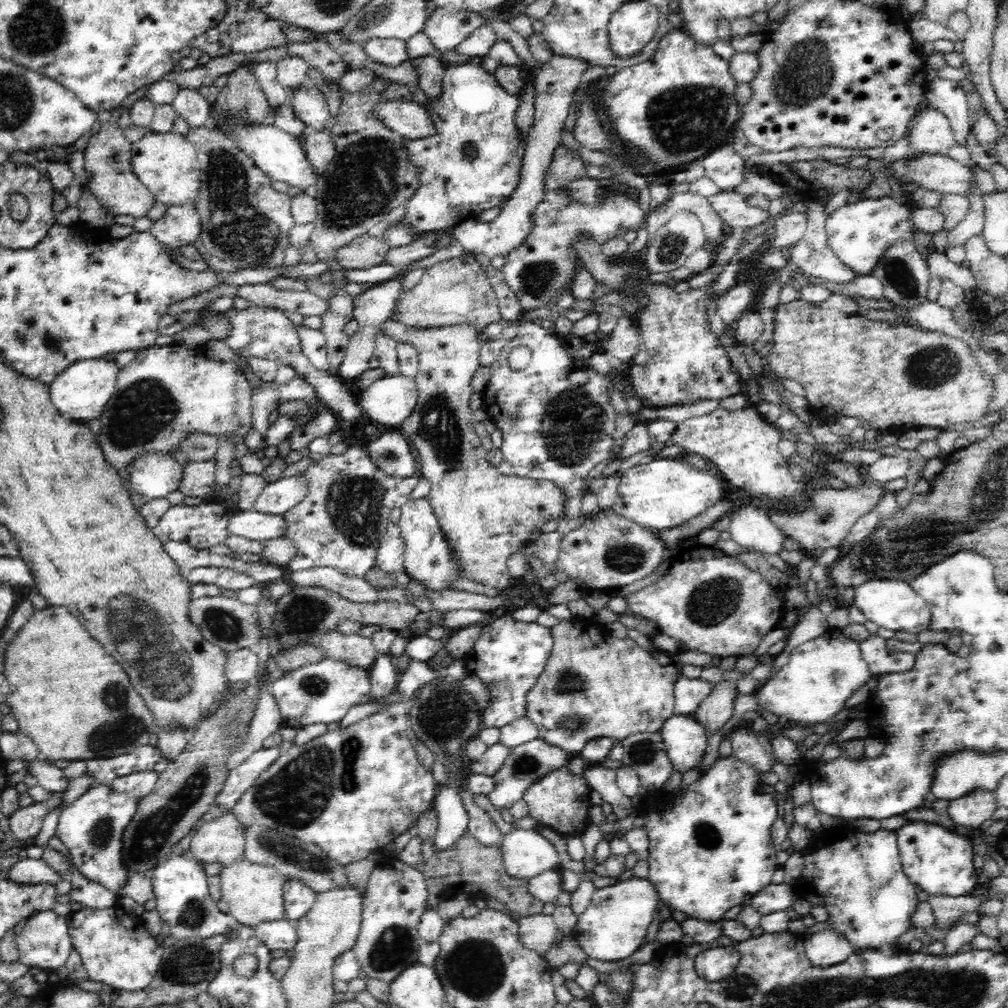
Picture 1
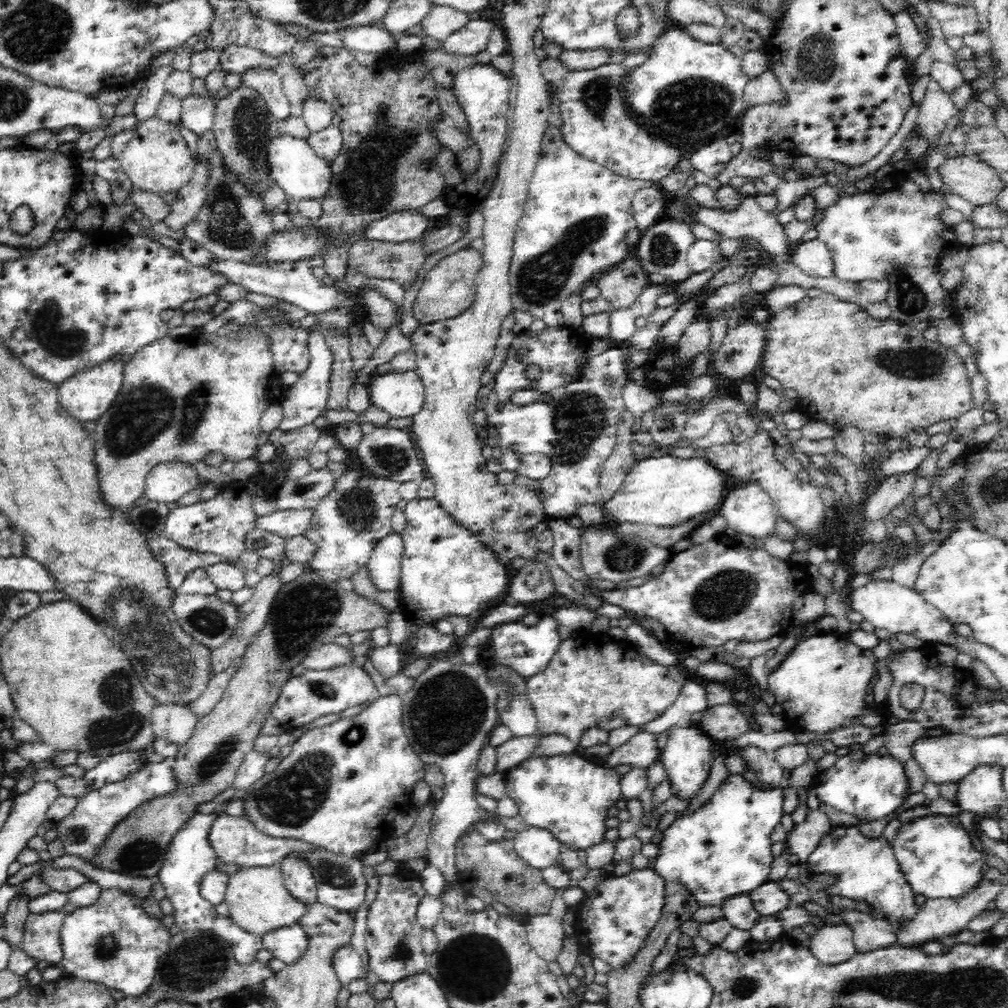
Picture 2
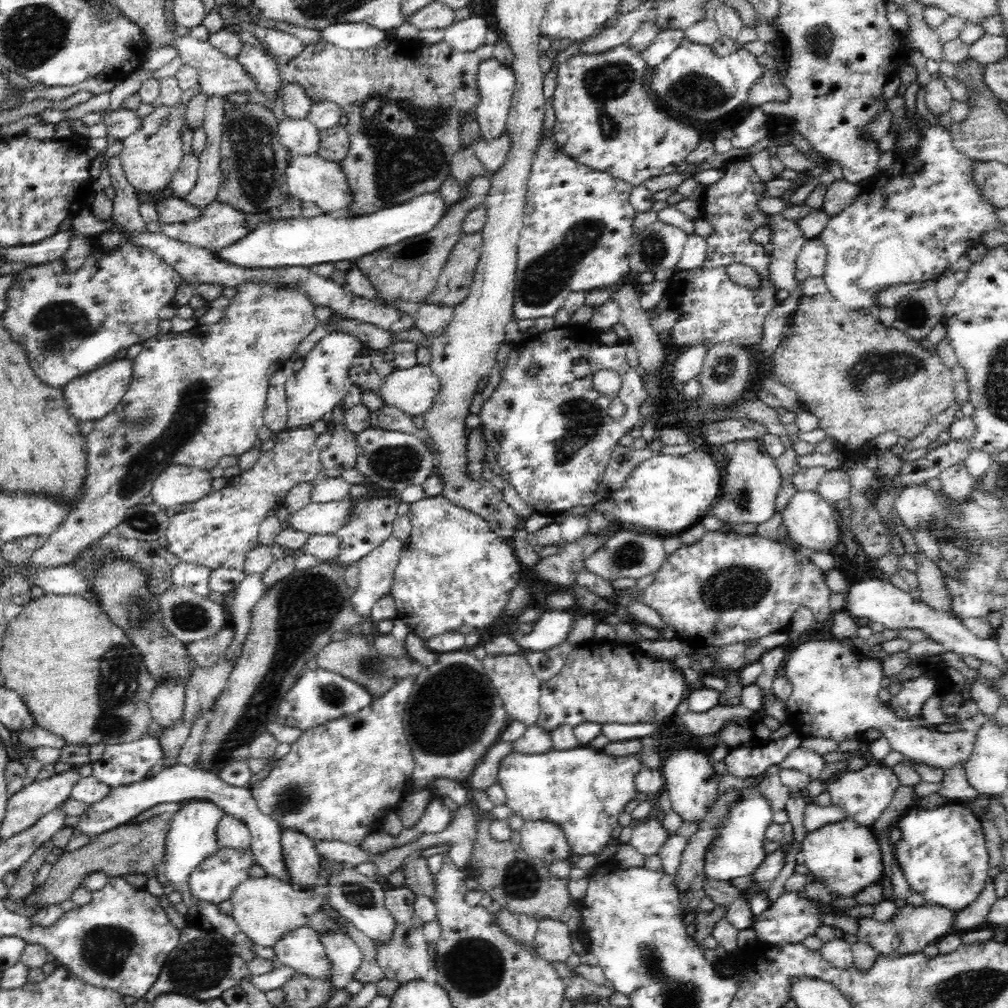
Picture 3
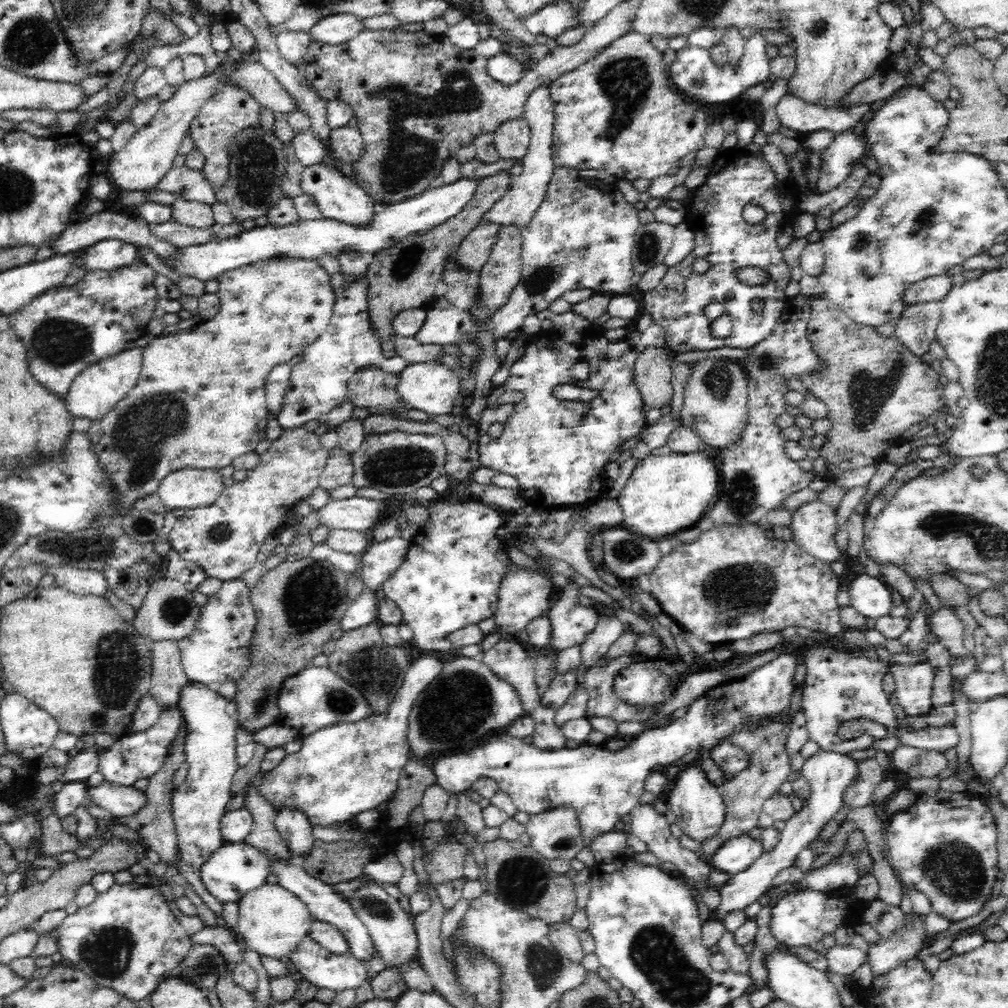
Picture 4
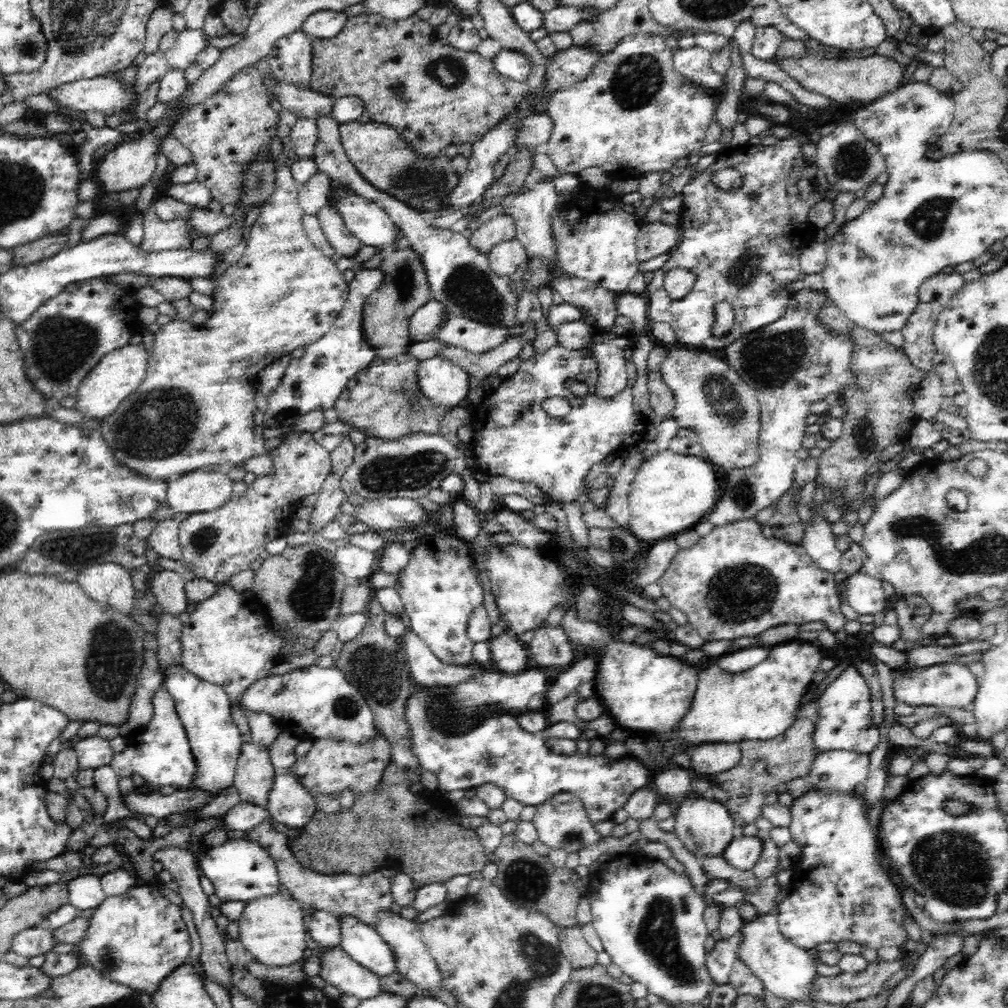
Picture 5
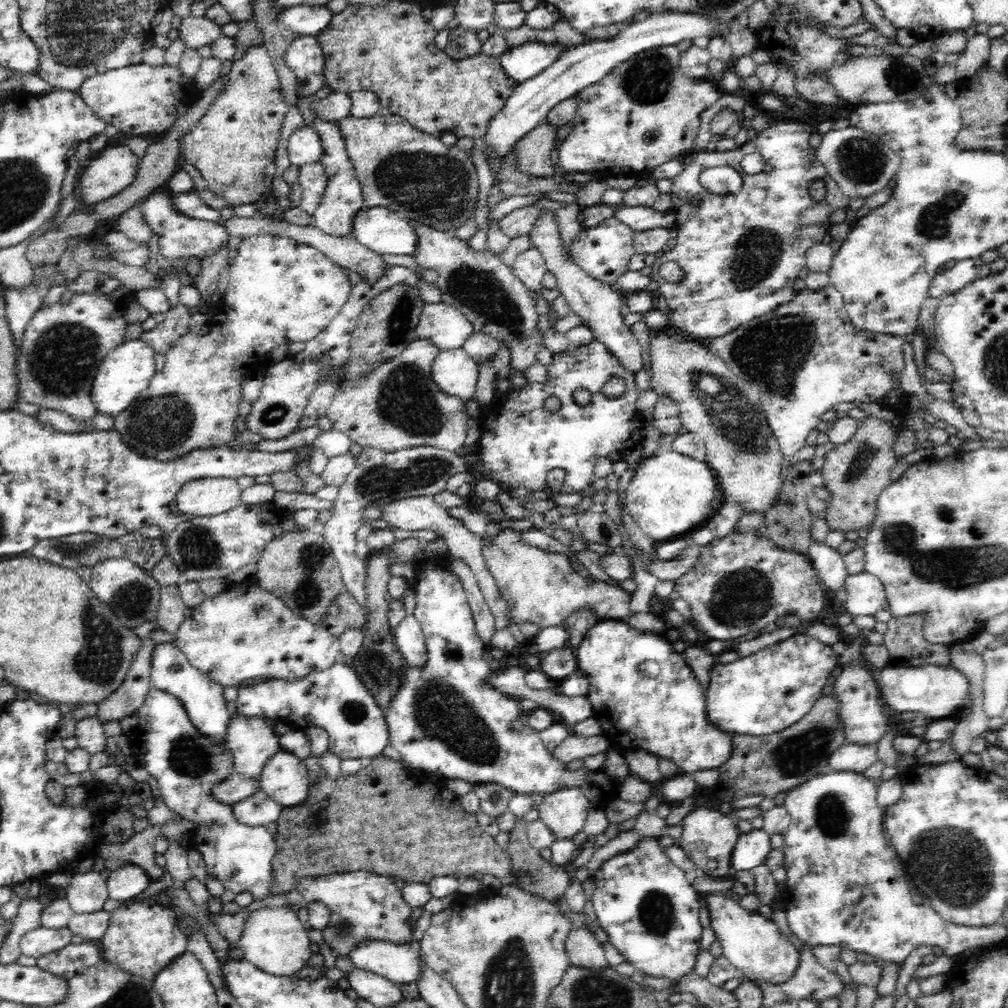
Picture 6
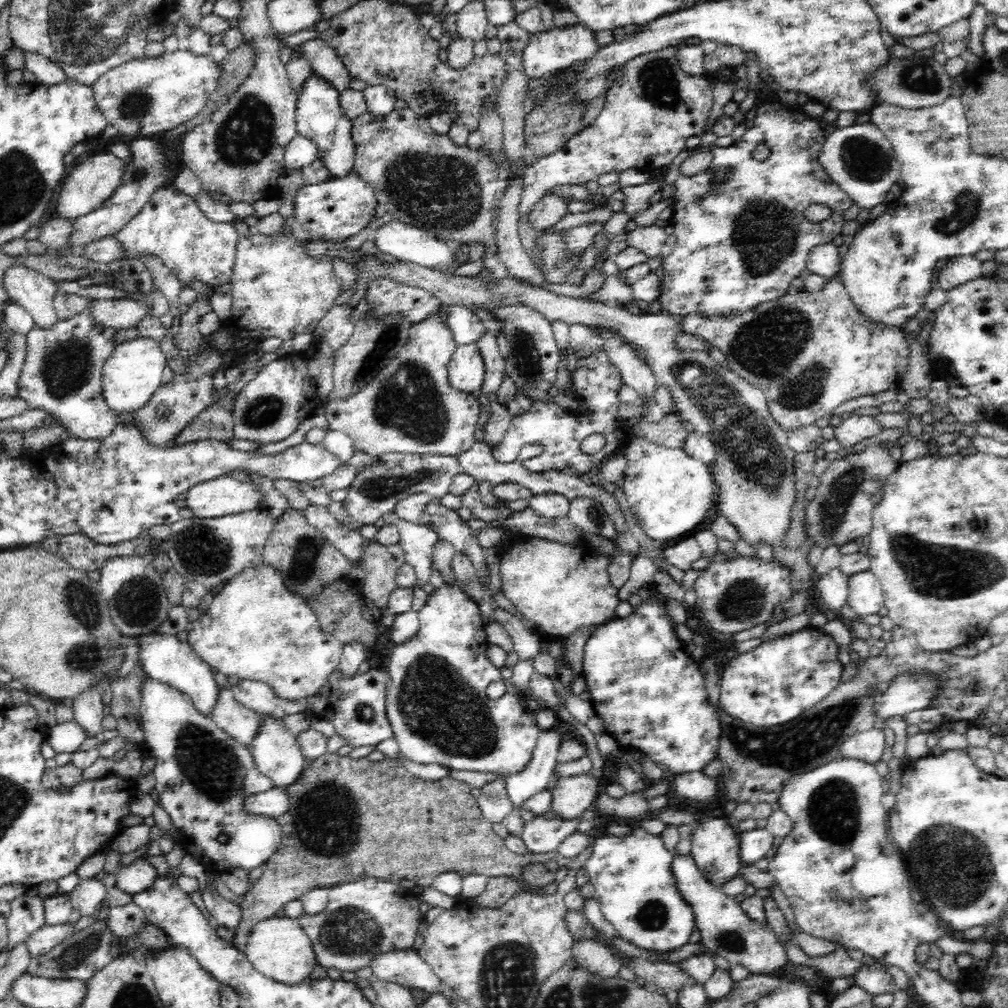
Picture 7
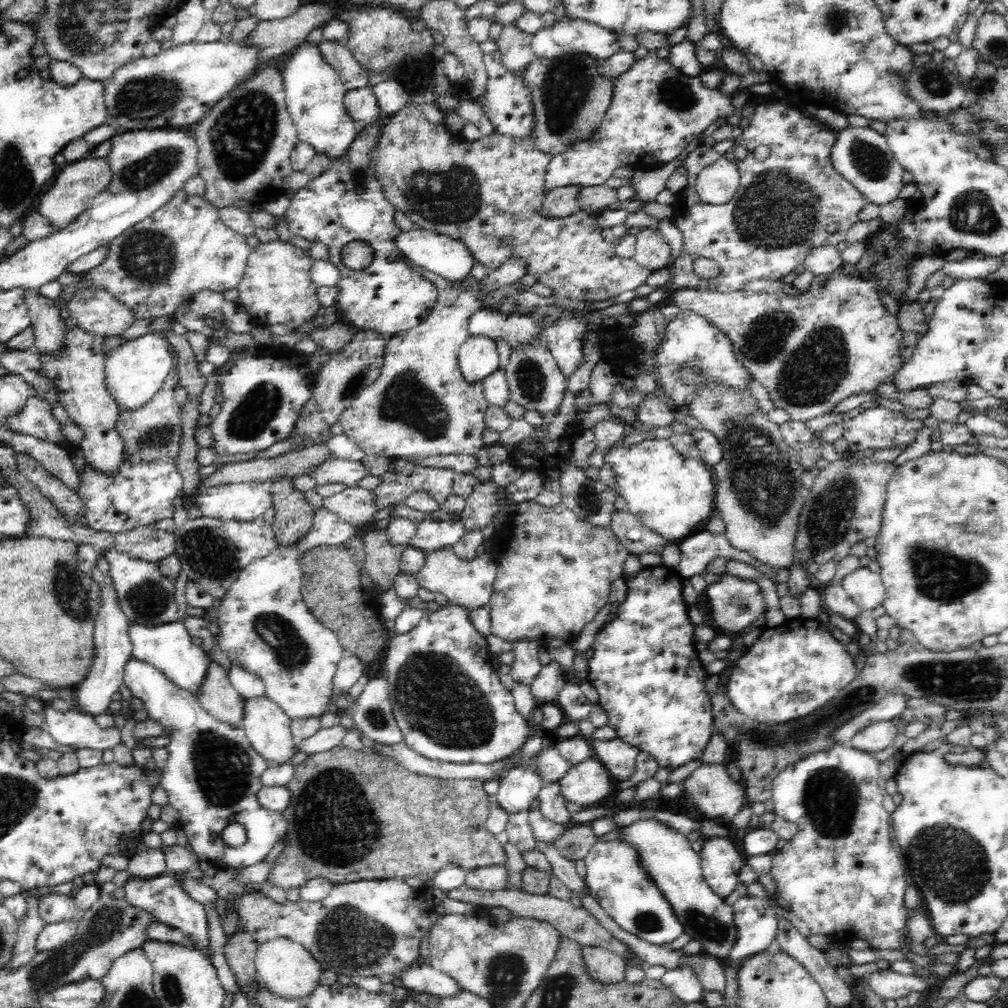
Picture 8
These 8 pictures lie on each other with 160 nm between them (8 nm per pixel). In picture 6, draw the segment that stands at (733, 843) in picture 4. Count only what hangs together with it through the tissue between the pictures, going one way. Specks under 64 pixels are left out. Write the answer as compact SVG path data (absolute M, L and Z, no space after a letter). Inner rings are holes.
M763 828L742 833L731 852L731 868L733 871L750 871L764 863L771 850L770 835Z

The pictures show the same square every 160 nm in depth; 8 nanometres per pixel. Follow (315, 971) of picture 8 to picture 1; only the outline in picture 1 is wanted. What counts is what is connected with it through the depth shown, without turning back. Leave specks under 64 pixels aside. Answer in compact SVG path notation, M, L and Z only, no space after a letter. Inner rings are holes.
M242 860L226 865L219 873L221 899L228 904L228 914L240 924L253 927L260 921L286 920L283 886L287 881L274 867Z

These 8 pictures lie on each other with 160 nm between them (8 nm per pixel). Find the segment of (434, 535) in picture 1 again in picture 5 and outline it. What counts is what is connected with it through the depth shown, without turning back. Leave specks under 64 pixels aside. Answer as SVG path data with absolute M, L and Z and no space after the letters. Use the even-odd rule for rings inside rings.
M438 532L436 538L418 536L415 546L416 550L411 551L406 568L399 572L394 586L410 617L411 630L442 663L454 667L475 667L475 643L467 636L468 621L484 598L470 569L475 561L471 545L456 536Z

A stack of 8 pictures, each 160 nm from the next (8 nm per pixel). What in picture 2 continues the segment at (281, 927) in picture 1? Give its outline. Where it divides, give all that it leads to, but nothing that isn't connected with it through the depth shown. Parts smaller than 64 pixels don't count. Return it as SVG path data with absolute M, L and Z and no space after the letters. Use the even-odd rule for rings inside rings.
M300 923L283 925L282 928L271 929L262 934L263 948L269 950L274 958L285 962L286 965L298 960L306 949L306 931Z

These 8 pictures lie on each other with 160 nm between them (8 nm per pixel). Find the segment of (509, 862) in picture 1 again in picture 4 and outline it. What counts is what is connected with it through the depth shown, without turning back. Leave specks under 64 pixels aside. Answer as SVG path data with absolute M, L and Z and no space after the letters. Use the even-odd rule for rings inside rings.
M556 808L532 815L526 824L526 832L531 838L532 849L549 861L553 858L570 861L586 847L579 836L574 809Z

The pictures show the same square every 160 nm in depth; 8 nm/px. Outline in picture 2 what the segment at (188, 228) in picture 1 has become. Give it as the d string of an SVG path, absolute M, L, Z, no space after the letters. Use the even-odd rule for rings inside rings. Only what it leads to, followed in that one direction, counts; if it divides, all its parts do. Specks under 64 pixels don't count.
M199 160L193 179L180 192L177 192L176 199L171 204L171 212L163 222L172 230L188 227L202 209L203 200L206 198L204 186L207 182L208 165Z

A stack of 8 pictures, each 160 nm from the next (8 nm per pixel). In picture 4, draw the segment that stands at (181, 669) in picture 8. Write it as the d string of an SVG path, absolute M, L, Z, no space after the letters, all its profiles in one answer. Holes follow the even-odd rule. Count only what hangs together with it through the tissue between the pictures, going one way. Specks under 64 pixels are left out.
M188 681L180 692L178 709L186 723L185 755L188 764L186 780L175 788L171 798L171 813L175 828L175 867L189 882L204 903L222 916L223 904L208 894L199 882L200 868L207 857L212 856L225 843L221 833L222 816L226 803L233 798L232 781L239 770L236 759L238 731L234 731L234 718L226 714L227 698L217 692L215 686Z

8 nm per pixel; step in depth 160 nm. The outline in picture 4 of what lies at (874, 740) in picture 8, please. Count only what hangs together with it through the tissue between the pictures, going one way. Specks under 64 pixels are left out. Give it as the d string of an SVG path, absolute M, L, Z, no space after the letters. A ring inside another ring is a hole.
M818 749L817 753L807 758L801 769L801 775L810 784L811 795L807 798L806 807L798 811L781 831L780 842L768 852L763 852L760 858L753 862L745 871L739 872L723 884L719 890L721 903L714 910L714 920L722 921L725 916L734 910L745 910L753 902L756 902L772 885L776 874L788 866L794 865L796 855L806 848L810 842L820 834L822 827L842 809L845 794L852 791L854 782L859 778L859 762L850 757L848 753L828 752Z

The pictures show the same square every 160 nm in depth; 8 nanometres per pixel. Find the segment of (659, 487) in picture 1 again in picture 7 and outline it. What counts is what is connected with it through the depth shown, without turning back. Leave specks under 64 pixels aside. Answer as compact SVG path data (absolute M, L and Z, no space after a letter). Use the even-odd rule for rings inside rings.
M638 437L628 441L624 455L627 463L621 488L642 531L667 544L693 536L696 526L706 520L717 504L717 484L711 473L711 464L695 459L684 449L666 448Z

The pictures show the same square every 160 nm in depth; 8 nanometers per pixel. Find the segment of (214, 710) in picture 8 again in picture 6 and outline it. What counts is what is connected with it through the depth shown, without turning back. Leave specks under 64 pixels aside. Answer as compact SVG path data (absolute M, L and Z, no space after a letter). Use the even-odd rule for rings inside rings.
M236 714L229 720L225 740L234 753L236 772L260 784L266 762L280 749L279 736L272 727L262 717Z

